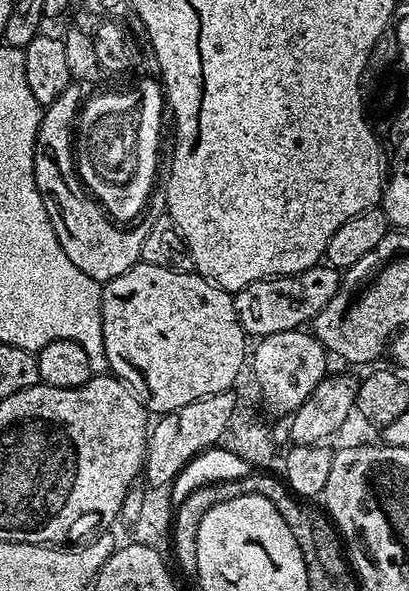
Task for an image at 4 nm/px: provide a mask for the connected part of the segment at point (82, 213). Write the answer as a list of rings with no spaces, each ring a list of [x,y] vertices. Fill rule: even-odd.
[[[72,85],[64,89],[56,101],[45,104],[34,146],[34,176],[36,189],[48,213],[48,221],[52,221],[52,229],[56,229],[56,241],[60,241],[60,249],[68,253],[68,261],[72,261],[80,273],[88,273],[88,277],[104,284],[112,277],[120,277],[120,273],[141,260],[146,227],[134,225],[130,227],[131,231],[125,231],[125,226],[111,221],[79,179],[74,150],[76,120],[84,96],[78,87],[81,86]]]

